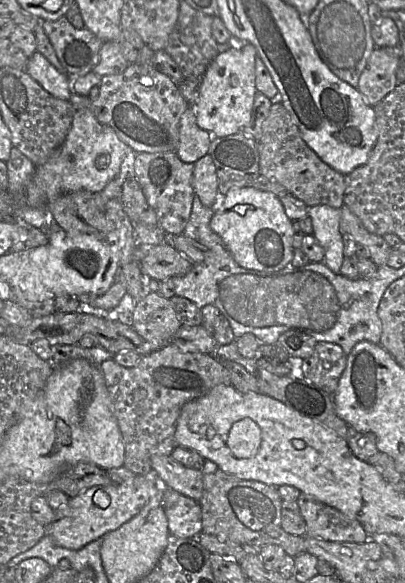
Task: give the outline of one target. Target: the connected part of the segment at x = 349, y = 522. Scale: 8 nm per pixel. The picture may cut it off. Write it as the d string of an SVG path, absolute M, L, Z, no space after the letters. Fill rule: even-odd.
M304 493L296 501L306 524L305 536L332 542L366 541L367 532L359 521Z

